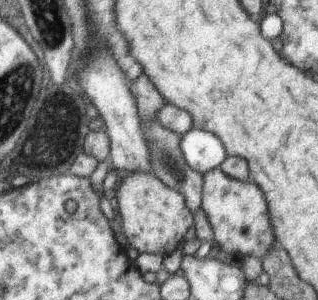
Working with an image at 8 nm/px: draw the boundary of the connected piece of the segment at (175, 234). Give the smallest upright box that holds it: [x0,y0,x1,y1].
[111,173,194,256]

